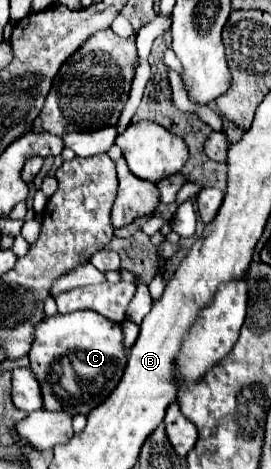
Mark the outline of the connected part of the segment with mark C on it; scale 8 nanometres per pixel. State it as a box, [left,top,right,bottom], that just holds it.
[29,311,127,415]

